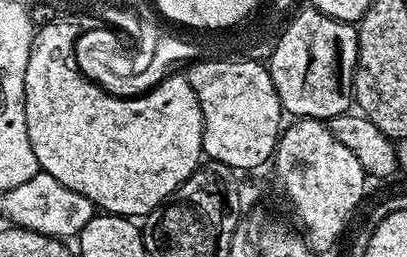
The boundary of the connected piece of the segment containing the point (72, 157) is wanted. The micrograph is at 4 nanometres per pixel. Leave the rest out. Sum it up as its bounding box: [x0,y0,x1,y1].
[25,18,203,218]

